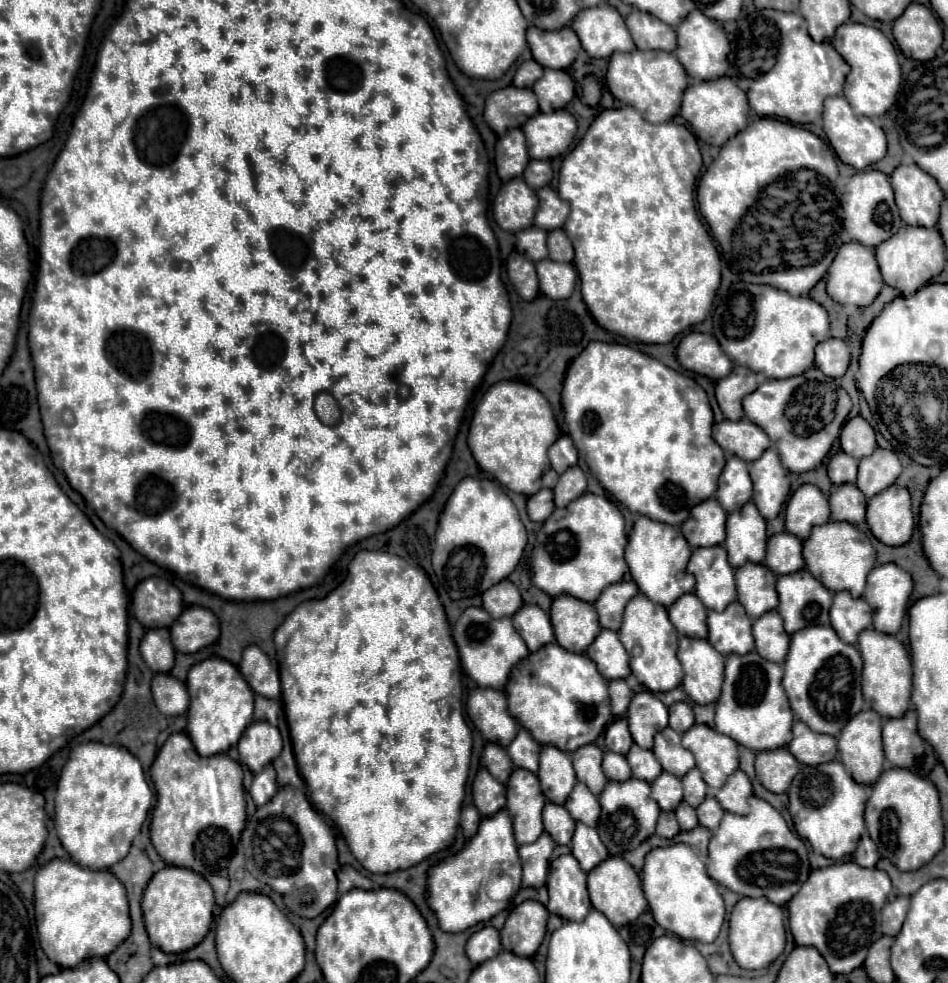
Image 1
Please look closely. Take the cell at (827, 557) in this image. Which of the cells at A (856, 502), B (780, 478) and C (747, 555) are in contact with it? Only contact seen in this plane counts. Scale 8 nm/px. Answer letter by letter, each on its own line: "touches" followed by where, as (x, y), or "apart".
A: touches (846, 521)
B: apart
C: apart

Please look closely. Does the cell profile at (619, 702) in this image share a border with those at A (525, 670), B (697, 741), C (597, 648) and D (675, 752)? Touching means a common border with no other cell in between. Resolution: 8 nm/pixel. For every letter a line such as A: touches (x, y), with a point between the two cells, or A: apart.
A: touches (609, 700)
B: apart
C: touches (619, 679)
D: apart

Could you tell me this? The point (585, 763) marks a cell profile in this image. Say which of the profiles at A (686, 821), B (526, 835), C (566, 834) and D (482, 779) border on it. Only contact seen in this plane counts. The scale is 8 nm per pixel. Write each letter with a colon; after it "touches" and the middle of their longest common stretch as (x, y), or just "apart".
A: apart
B: apart
C: apart
D: apart

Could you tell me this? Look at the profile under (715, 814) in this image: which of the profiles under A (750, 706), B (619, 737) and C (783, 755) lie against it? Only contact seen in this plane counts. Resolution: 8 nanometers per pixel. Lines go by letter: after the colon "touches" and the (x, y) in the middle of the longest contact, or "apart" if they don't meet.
A: apart
B: apart
C: apart

